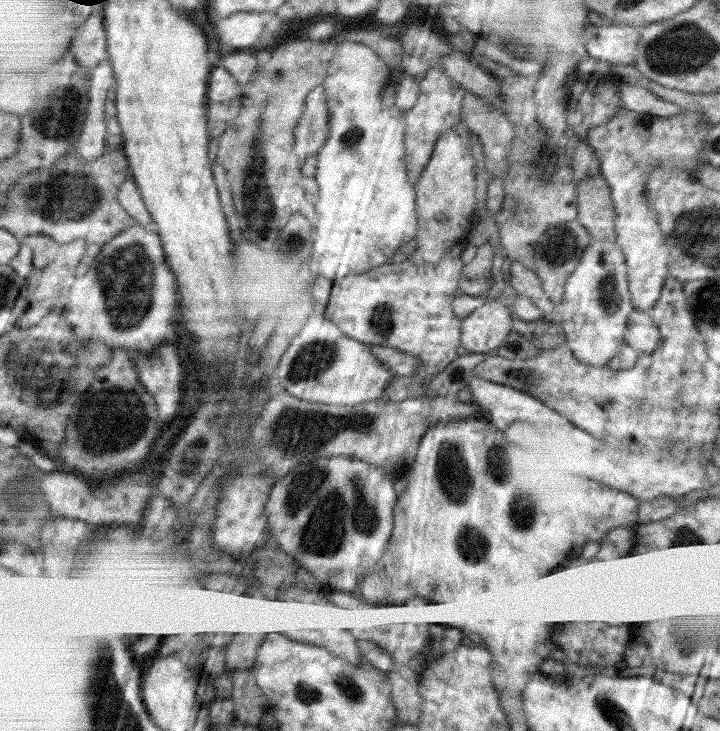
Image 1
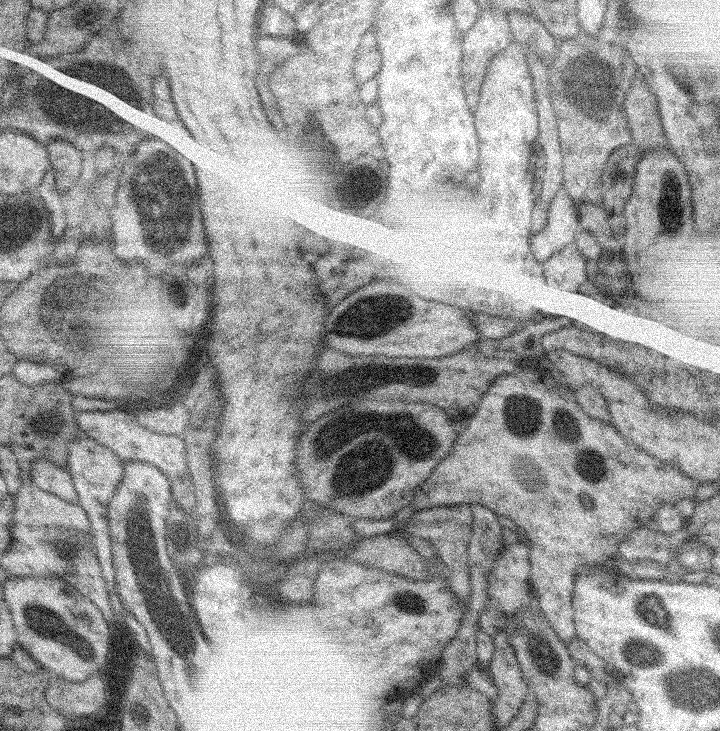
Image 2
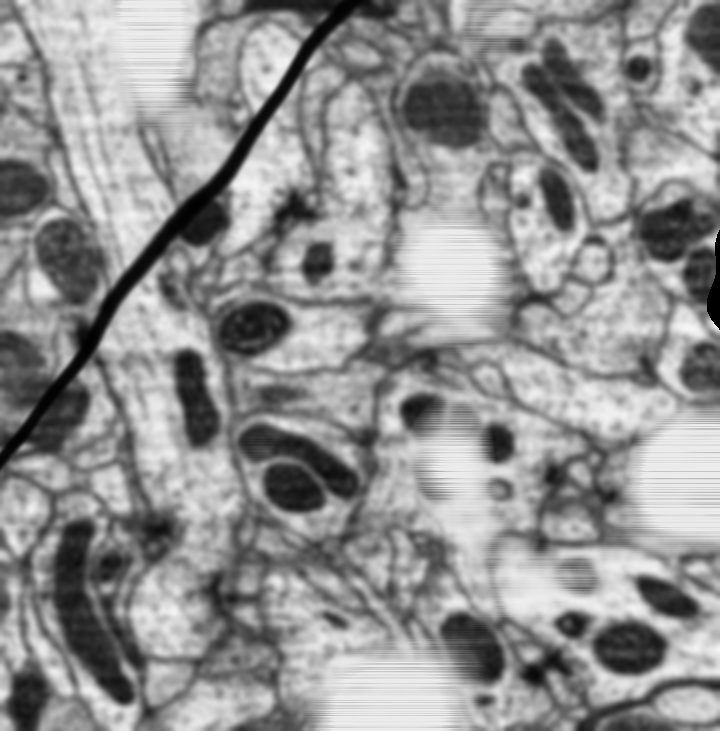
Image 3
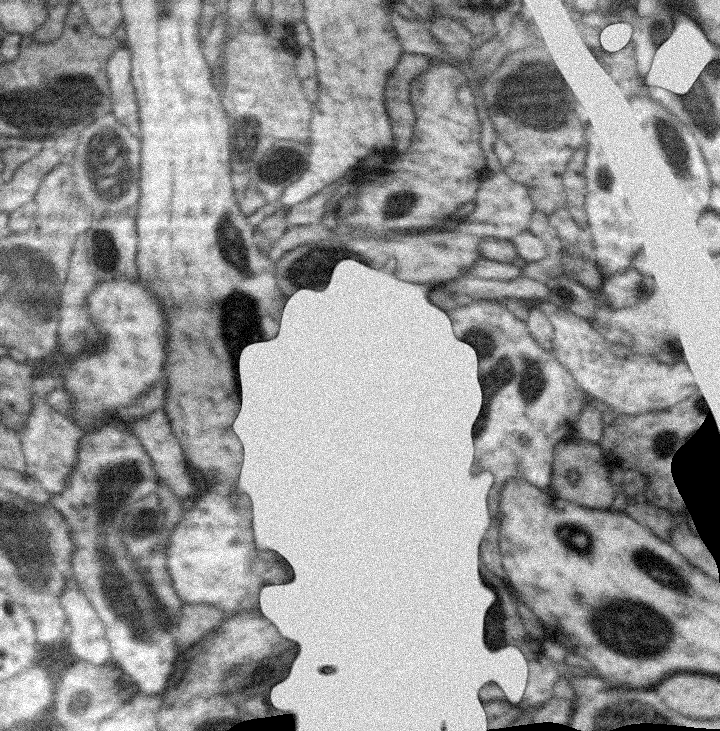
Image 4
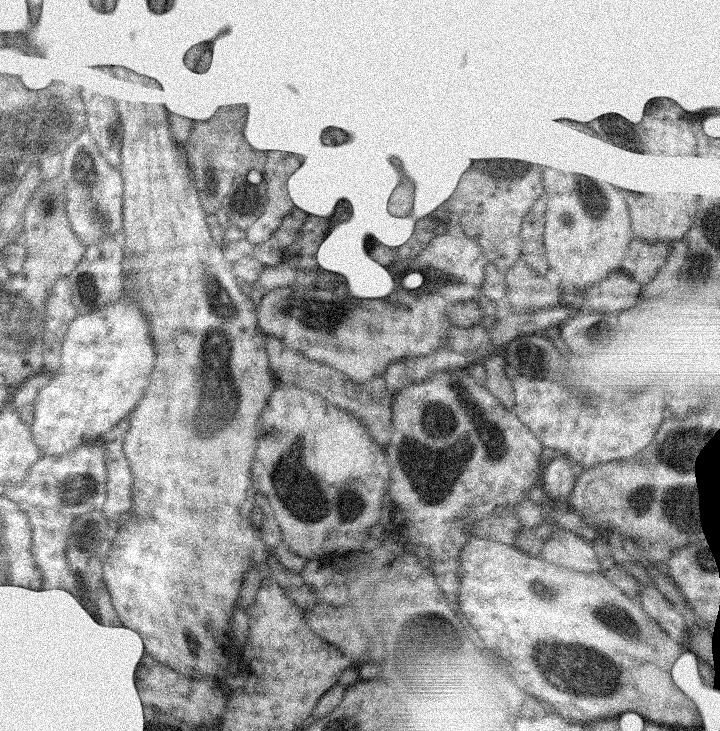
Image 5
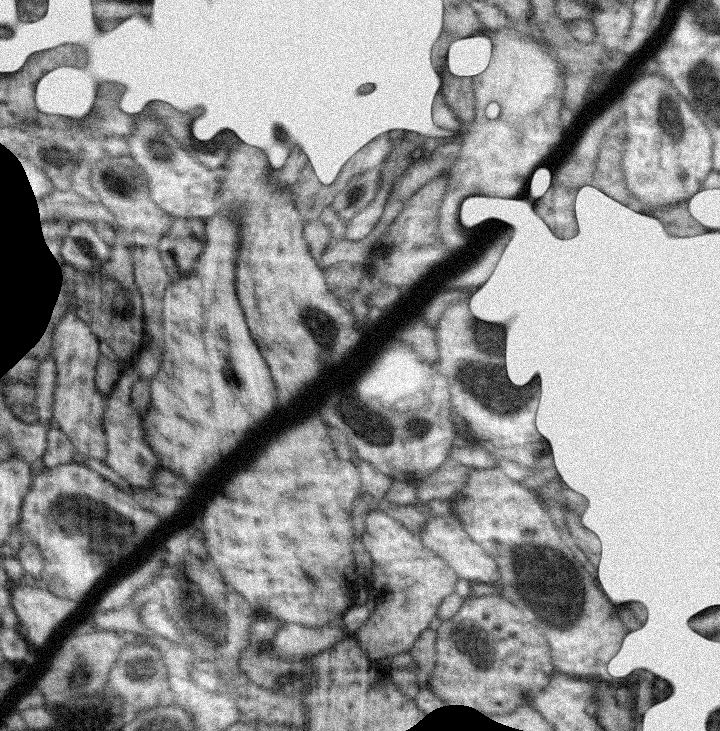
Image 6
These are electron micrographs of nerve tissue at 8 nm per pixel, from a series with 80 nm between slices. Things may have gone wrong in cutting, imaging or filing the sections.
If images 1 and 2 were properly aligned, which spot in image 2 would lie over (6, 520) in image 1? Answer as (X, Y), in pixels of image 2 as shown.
(37, 449)

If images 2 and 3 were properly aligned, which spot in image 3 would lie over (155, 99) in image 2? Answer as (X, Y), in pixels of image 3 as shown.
(56, 183)

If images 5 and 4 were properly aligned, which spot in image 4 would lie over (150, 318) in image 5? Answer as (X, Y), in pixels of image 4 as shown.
(168, 281)

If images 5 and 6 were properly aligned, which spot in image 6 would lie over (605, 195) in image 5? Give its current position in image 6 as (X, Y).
(689, 133)

